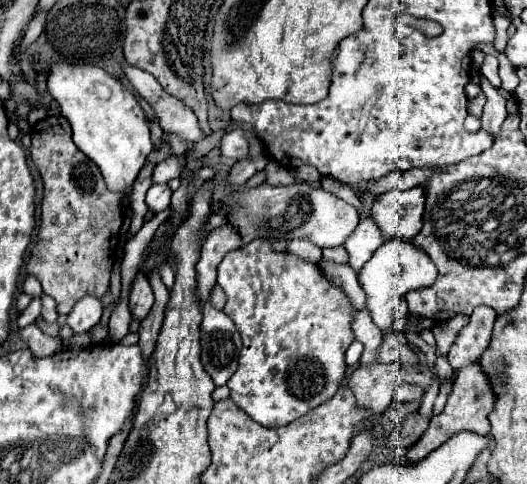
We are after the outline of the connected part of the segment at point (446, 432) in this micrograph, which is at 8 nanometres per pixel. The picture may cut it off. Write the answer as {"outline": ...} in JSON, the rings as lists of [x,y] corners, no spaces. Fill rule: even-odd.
{"outline":[[[475,361],[475,363],[471,363],[471,365],[463,367],[463,369],[459,369],[457,371],[457,379],[453,383],[453,389],[451,389],[451,393],[447,397],[445,409],[429,421],[427,431],[411,447],[409,461],[421,461],[423,457],[427,457],[427,453],[431,453],[439,445],[443,445],[443,441],[447,441],[447,437],[455,435],[455,431],[463,431],[465,429],[465,431],[475,431],[475,433],[489,435],[489,431],[491,431],[489,413],[495,409],[495,401],[497,401],[497,397],[495,397],[495,393],[491,389],[489,377],[483,371],[483,367],[479,365],[479,361]]]}

